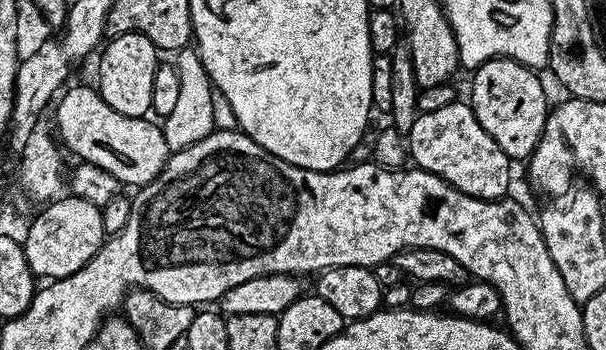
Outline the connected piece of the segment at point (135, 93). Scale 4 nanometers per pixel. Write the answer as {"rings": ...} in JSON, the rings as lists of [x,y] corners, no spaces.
{"rings":[[[134,31],[127,35],[115,35],[109,42],[100,51],[102,60],[98,63],[98,83],[96,82],[98,94],[109,107],[116,109],[116,113],[137,119],[149,116],[152,105],[152,77],[156,77],[160,62],[158,48],[152,45],[152,41],[148,41],[148,37],[137,35]]]}

